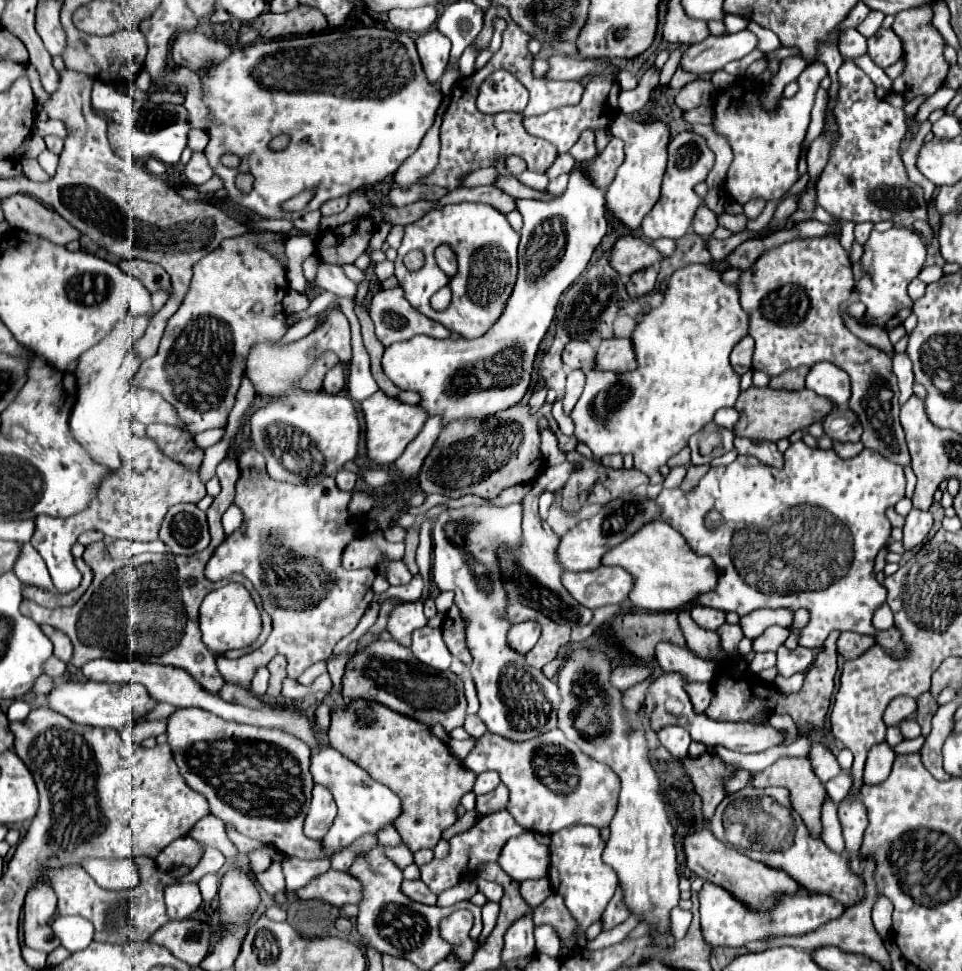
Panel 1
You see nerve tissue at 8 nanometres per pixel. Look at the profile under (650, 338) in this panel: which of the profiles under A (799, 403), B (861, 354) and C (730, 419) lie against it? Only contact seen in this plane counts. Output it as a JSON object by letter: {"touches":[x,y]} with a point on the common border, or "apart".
{"A":{"touches":[737,398]},"B":{"touches":[742,308]},"C":{"touches":[721,408]}}

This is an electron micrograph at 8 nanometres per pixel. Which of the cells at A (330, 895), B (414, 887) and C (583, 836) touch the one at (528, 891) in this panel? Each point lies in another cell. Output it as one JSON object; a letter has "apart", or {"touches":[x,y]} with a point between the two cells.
{"A":"apart","B":"apart","C":{"touches":[550,884]}}

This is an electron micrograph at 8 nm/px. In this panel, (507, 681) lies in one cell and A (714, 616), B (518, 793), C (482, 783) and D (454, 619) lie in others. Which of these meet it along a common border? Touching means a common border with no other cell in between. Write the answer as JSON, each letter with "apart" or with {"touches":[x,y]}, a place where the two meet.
{"A":"apart","B":{"touches":[520,741]},"C":"apart","D":{"touches":[465,633]}}

